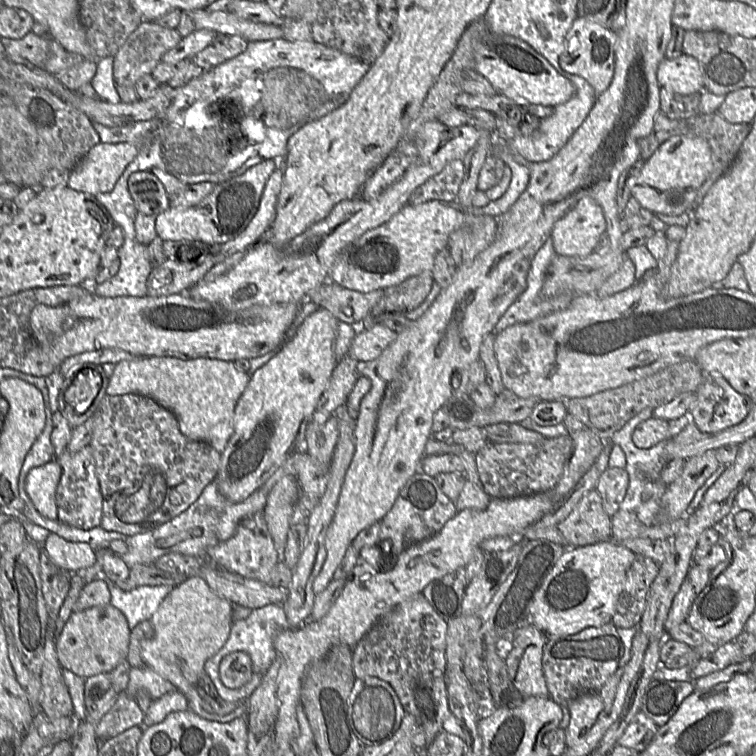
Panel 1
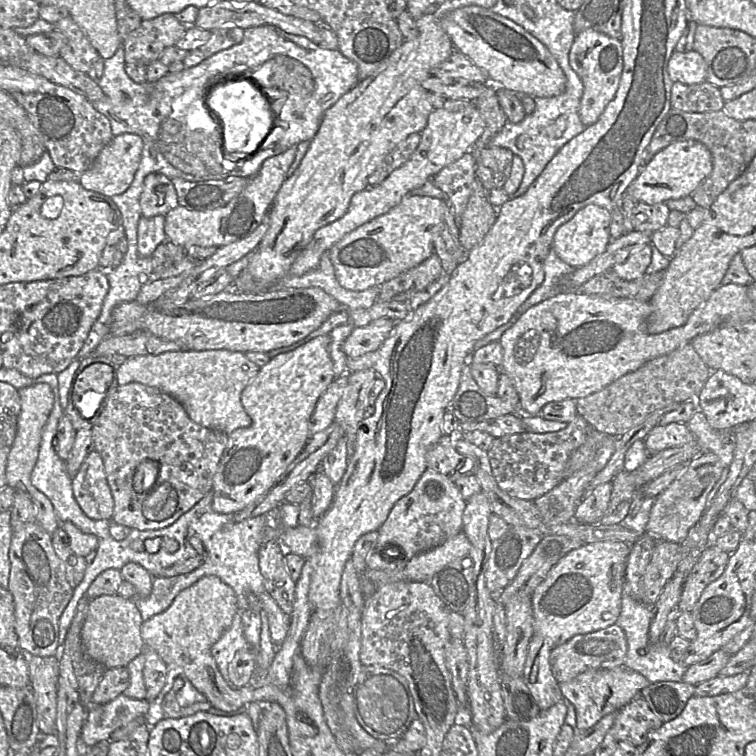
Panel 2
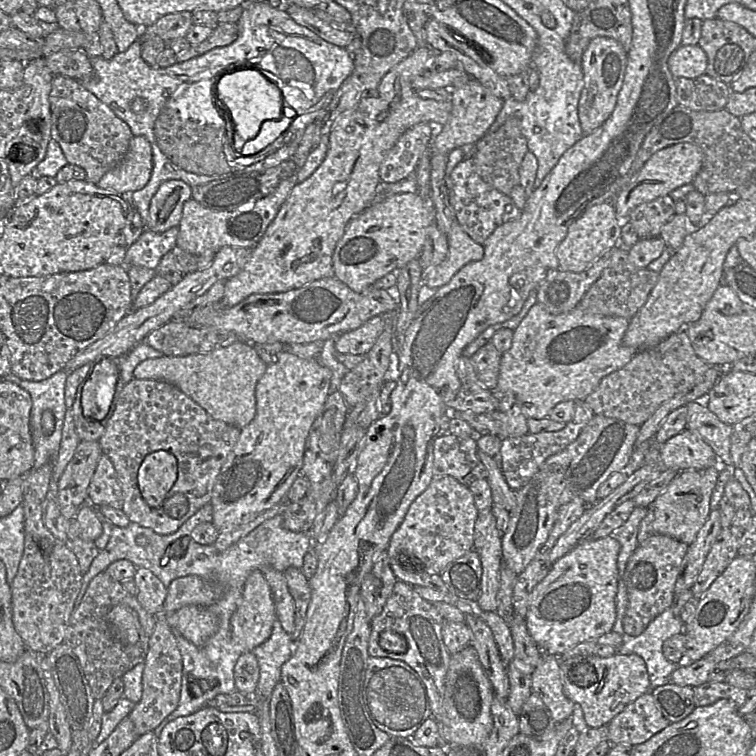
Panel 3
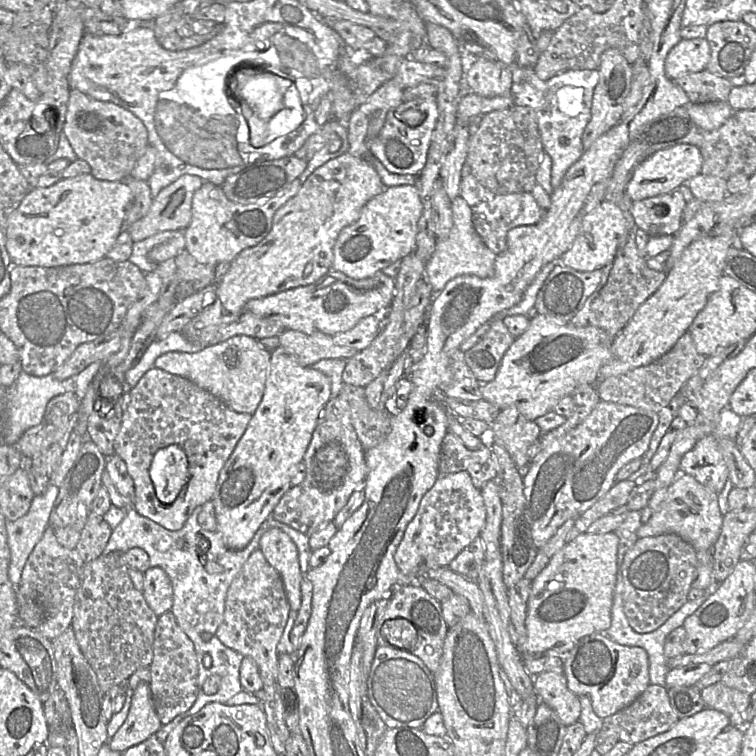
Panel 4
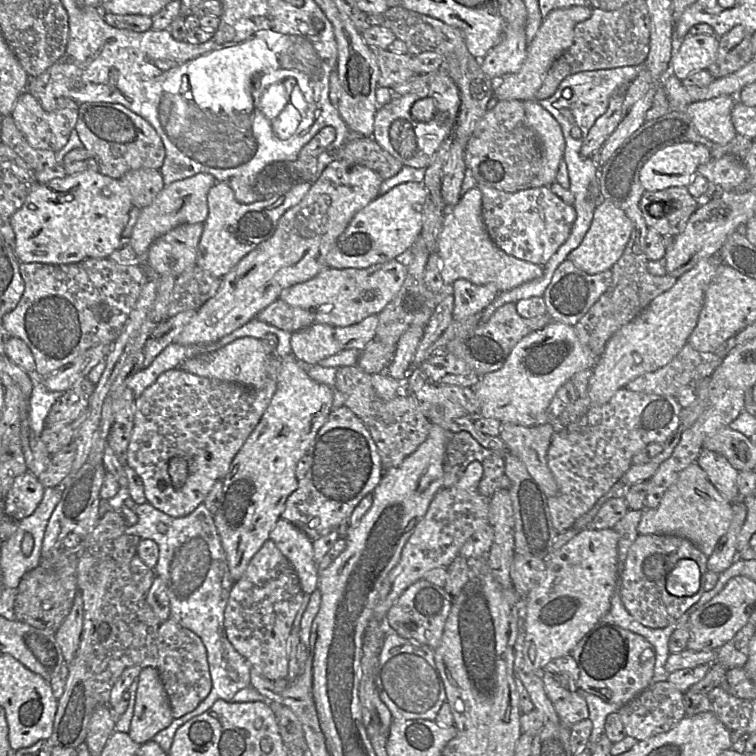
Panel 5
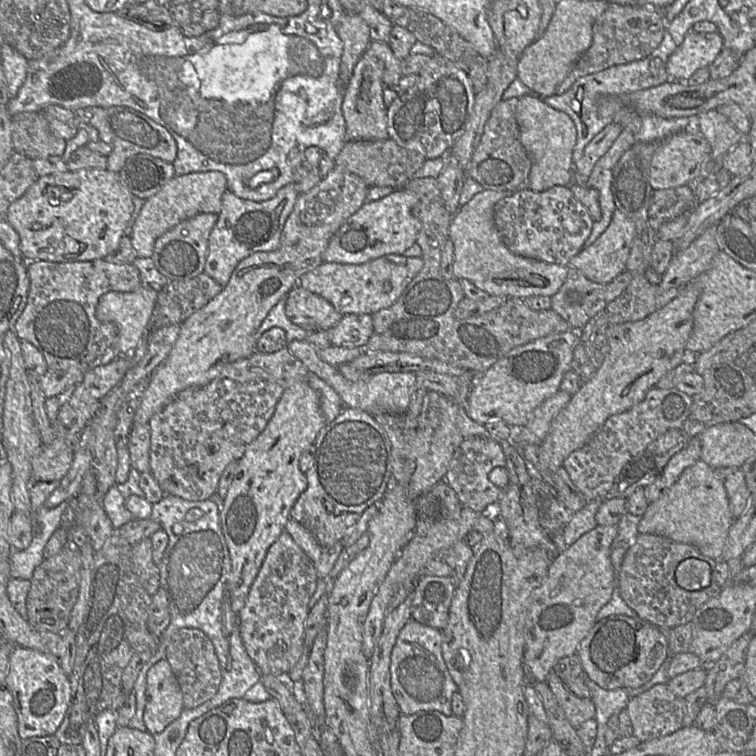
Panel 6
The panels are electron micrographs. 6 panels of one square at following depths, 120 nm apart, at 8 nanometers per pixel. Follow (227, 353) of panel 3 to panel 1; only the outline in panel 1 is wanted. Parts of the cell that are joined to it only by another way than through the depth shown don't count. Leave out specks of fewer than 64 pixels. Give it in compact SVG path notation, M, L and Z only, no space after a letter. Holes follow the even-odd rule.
M170 356L143 357L123 360L115 365L108 381L106 395L135 393L155 400L177 418L181 433L188 439L210 444L221 454L234 432L234 409L250 380L250 374L236 368L234 362L213 358L179 359Z

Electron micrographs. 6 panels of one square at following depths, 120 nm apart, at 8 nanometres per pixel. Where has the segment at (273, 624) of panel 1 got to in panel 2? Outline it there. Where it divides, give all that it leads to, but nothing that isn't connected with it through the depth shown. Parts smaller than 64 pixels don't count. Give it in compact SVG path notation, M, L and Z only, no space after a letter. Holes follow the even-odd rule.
M240 608L233 617L229 628L211 648L211 654L216 665L227 684L231 686L228 674L228 665L238 650L250 649L243 633L243 623Z

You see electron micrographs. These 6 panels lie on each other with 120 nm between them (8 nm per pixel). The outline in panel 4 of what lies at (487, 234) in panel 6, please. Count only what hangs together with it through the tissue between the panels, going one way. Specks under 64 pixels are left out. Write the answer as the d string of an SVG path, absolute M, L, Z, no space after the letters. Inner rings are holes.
M460 196L452 200L453 227L444 239L436 239L435 250L427 262L426 276L435 295L441 292L453 278L461 275L474 275L488 278L494 274L497 254L488 248L476 232L472 211L468 203Z

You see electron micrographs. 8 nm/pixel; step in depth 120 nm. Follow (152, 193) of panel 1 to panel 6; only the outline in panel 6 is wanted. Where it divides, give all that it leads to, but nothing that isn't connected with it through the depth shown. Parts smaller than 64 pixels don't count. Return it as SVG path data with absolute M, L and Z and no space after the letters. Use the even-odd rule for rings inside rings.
M194 172L174 176L155 195L145 201L131 234L131 242L137 257L151 257L156 240L179 223L200 213L219 214L222 195L227 190L227 179L222 172Z

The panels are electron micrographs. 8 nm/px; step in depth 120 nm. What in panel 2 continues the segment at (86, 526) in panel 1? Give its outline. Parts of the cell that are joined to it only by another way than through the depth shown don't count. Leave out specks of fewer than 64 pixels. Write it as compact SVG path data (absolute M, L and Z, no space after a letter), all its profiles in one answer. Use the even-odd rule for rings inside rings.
M97 451L90 452L72 478L75 500L84 514L93 520L110 520L114 500L107 483L104 464Z

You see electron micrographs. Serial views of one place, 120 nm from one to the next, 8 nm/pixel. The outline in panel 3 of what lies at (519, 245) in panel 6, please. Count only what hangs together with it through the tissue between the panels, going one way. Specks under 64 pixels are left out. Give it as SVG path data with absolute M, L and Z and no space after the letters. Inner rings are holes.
M472 158L459 162L448 177L449 198L455 217L463 229L476 243L483 244L492 232L503 223L514 220L521 214L513 200L483 181Z

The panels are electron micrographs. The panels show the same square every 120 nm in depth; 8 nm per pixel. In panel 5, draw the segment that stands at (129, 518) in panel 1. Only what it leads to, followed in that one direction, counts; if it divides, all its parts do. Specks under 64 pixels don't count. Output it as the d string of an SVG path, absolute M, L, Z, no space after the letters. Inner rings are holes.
M272 355L268 358L266 382L261 389L205 378L174 368L162 373L135 398L134 426L127 448L126 463L141 478L147 503L176 518L190 514L203 503L216 481L226 476L234 457L266 411L277 388L280 367L279 357ZM173 457L183 458L188 466L186 480L180 488L172 486L168 473L168 463Z

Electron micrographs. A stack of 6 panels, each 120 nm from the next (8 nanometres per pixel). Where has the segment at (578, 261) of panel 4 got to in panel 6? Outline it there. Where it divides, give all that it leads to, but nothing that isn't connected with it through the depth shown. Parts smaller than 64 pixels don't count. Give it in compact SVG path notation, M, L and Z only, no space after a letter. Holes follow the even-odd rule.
M616 209L606 231L573 257L569 265L591 281L608 283L626 271L635 232L634 223Z

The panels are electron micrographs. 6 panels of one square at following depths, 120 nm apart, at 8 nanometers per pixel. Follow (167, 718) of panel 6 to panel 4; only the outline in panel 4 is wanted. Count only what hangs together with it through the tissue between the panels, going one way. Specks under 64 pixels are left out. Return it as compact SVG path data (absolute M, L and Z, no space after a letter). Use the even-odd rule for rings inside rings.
M140 682L133 691L127 718L107 741L111 750L120 753L142 743L162 727L152 700L149 682Z

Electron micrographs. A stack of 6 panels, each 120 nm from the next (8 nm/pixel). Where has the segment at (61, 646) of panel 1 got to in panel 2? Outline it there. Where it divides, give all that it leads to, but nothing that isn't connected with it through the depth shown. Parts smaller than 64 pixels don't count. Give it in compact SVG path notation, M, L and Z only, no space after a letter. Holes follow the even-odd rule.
M103 595L90 600L87 615L81 631L84 651L93 660L107 669L126 667L145 645L141 637L143 620L133 598L121 595Z

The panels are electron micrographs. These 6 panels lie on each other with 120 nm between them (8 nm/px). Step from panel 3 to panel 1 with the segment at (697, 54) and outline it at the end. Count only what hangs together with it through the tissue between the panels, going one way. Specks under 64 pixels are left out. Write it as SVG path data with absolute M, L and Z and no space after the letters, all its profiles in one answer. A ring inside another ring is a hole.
M686 54L674 59L664 58L657 69L657 81L661 87L680 95L704 90L700 65L697 59Z

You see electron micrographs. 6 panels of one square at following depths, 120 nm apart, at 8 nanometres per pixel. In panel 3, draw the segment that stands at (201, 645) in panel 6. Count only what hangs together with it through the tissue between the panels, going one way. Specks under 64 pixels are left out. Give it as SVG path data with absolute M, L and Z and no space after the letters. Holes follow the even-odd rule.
M157 618L149 641L149 651L143 672L143 696L129 714L137 735L154 731L179 705L183 678L183 661L178 648L177 635L165 618Z

